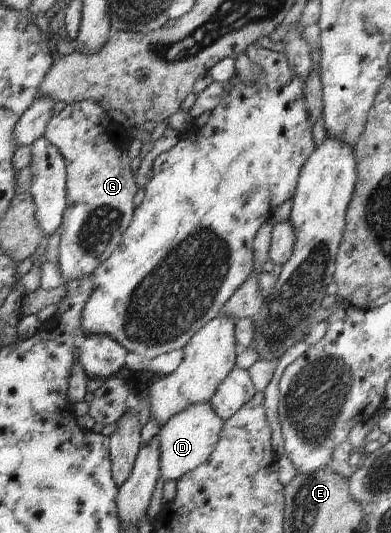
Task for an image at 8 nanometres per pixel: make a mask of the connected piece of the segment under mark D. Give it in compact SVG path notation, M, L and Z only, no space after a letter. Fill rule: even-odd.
M210 402L190 404L177 415L171 416L171 419L168 419L168 422L160 429L160 456L158 459L160 477L163 477L165 482L177 481L186 473L205 463L219 441L223 424L224 419L217 415L217 412L210 406Z

